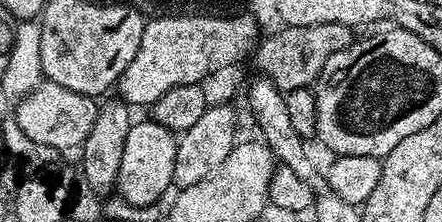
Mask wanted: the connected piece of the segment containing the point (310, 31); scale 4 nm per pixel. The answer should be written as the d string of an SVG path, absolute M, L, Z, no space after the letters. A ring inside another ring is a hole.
M326 22L315 26L281 26L278 29L278 32L271 33L266 40L264 37L256 45L255 53L257 52L257 68L261 71L258 73L264 79L270 80L283 94L316 84L321 77L321 70L324 68L327 58L331 58L331 54L339 54L339 50L350 48L355 39L354 29L347 25L340 25L339 22Z

